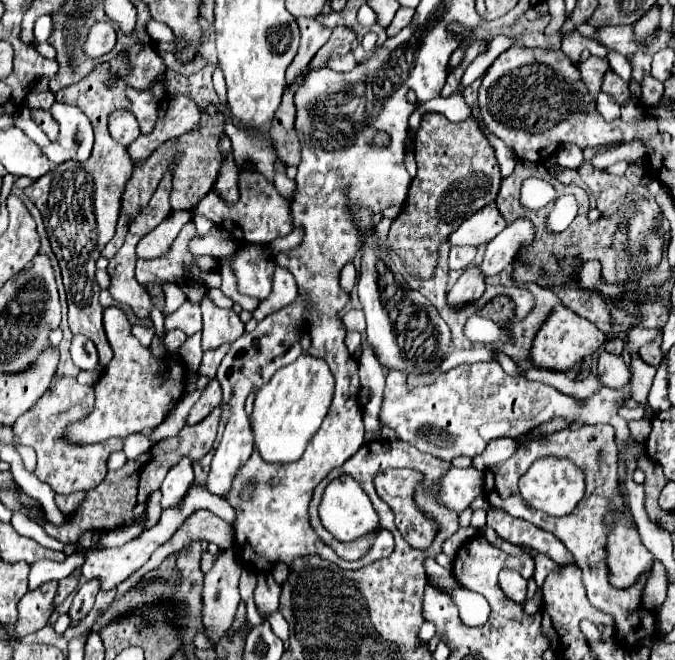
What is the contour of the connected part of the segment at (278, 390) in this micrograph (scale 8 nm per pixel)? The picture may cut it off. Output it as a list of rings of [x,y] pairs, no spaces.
[[[303,353],[289,367],[279,369],[269,383],[265,383],[255,397],[255,411],[251,415],[251,427],[255,435],[255,447],[265,461],[291,463],[303,455],[307,443],[321,427],[333,401],[335,379],[325,359]]]

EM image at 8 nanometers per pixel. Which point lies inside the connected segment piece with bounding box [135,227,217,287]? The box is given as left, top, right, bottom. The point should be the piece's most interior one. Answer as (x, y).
(174, 267)

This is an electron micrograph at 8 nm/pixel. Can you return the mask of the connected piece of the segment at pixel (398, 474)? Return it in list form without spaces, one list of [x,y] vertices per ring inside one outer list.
[[[387,469],[381,475],[375,477],[375,489],[377,493],[383,497],[383,501],[393,509],[395,513],[395,523],[397,529],[403,533],[403,537],[409,541],[411,547],[420,547],[421,549],[429,549],[431,543],[435,541],[437,533],[439,533],[439,525],[433,520],[428,519],[427,515],[417,507],[413,493],[415,487],[423,481],[423,473],[415,471],[415,469]]]

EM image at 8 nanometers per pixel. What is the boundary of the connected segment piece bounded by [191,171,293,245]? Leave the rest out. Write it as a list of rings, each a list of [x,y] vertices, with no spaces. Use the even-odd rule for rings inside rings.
[[[239,173],[239,203],[235,207],[227,207],[213,191],[209,191],[197,207],[191,209],[191,215],[203,215],[223,229],[227,229],[237,241],[261,243],[267,245],[277,237],[285,237],[293,231],[293,217],[291,217],[291,201],[281,197],[277,189],[263,177],[263,175],[243,175]]]

